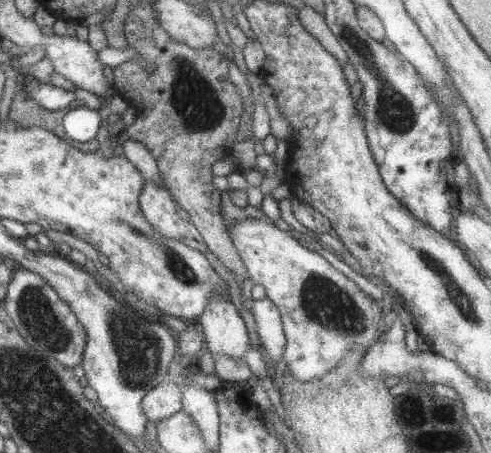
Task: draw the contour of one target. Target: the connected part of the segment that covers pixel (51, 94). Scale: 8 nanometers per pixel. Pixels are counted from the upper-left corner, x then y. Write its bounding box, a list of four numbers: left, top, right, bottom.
[22,75,75,110]

